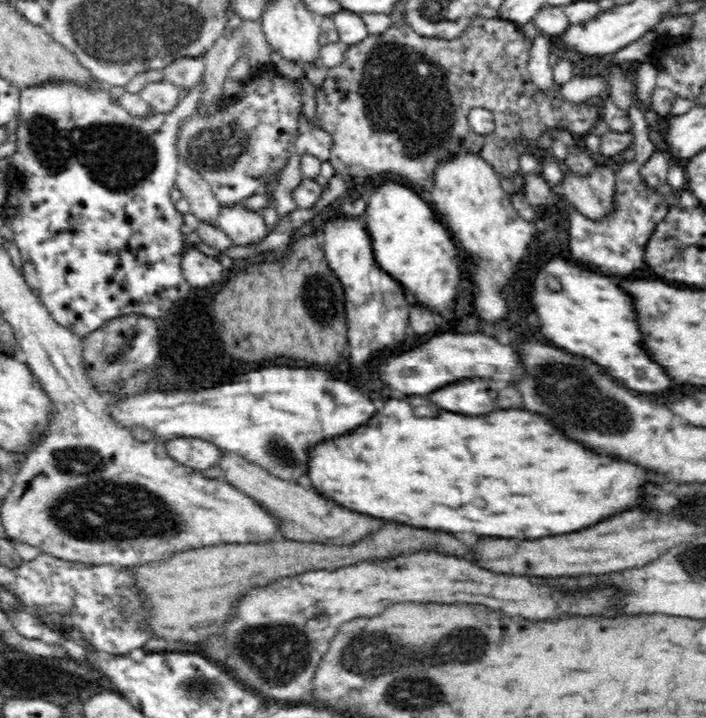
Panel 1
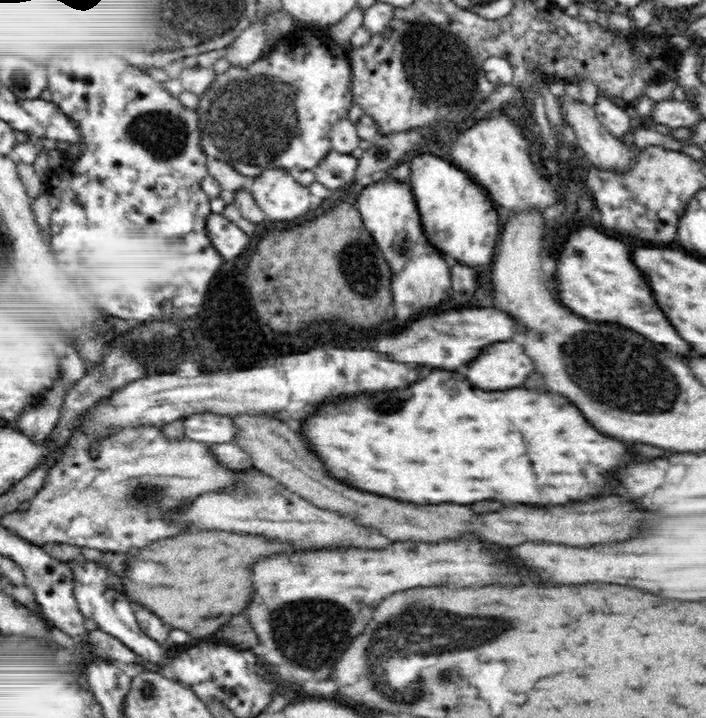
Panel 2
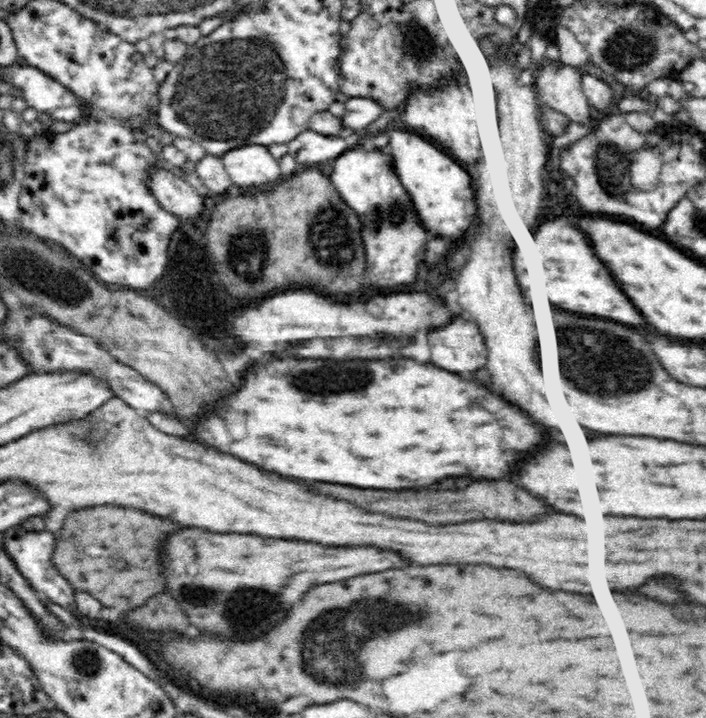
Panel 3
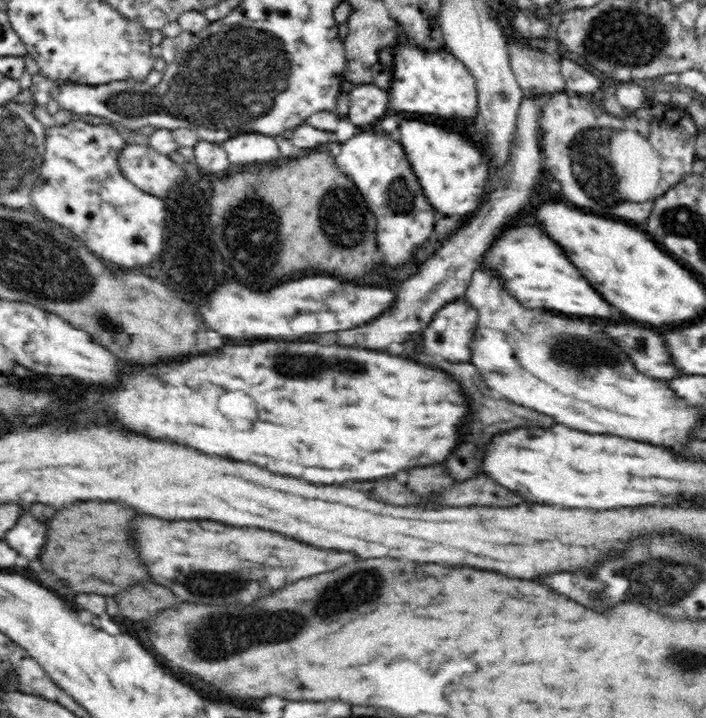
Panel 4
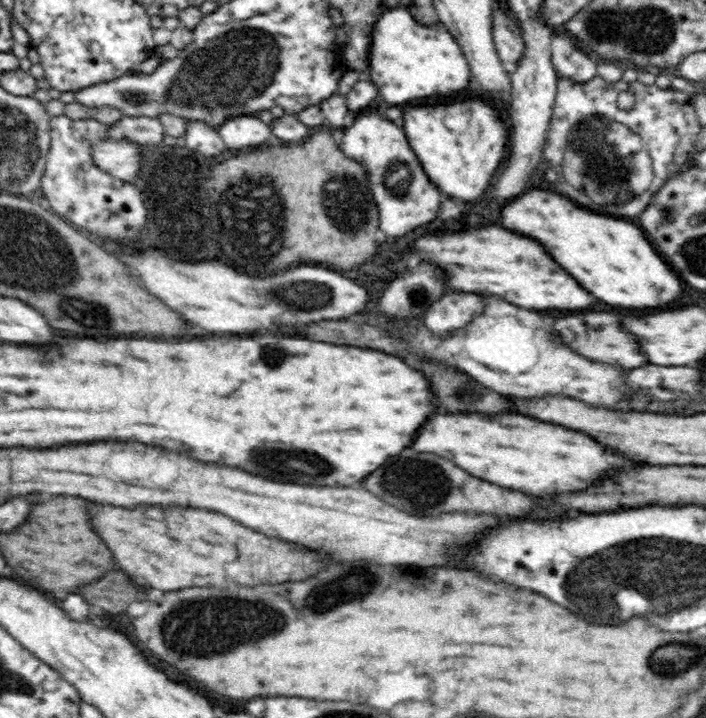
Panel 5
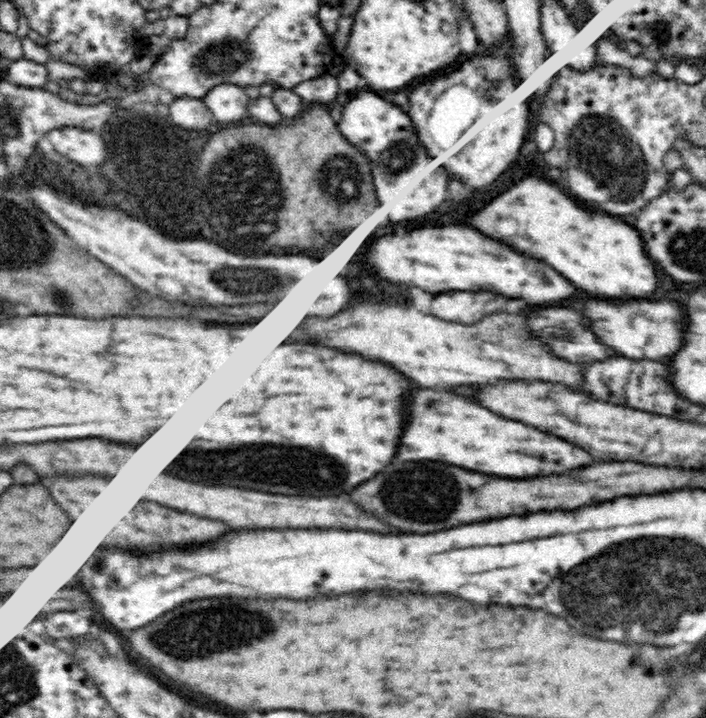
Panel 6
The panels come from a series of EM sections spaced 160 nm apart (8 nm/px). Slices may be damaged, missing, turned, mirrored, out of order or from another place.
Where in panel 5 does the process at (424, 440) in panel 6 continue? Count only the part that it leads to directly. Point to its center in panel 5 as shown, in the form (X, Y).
(538, 458)

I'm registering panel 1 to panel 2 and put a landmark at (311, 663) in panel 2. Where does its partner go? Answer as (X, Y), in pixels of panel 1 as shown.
(263, 677)

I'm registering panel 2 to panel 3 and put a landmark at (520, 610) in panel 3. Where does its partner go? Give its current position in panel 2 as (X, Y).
(564, 613)

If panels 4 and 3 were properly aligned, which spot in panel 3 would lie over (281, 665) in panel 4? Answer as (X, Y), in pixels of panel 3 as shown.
(266, 669)

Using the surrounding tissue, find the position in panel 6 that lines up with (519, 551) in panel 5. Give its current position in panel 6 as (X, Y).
(527, 559)

